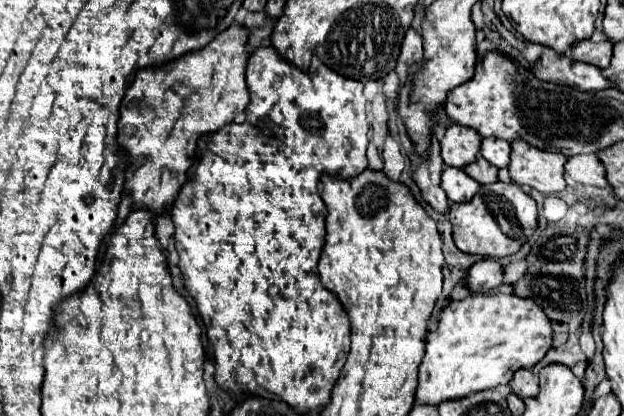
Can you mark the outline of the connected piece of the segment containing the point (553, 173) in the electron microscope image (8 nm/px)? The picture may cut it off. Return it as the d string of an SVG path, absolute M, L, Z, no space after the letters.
M512 141L510 153L510 177L518 185L528 185L544 195L560 193L566 189L564 181L564 163L562 153L540 151L526 141Z

